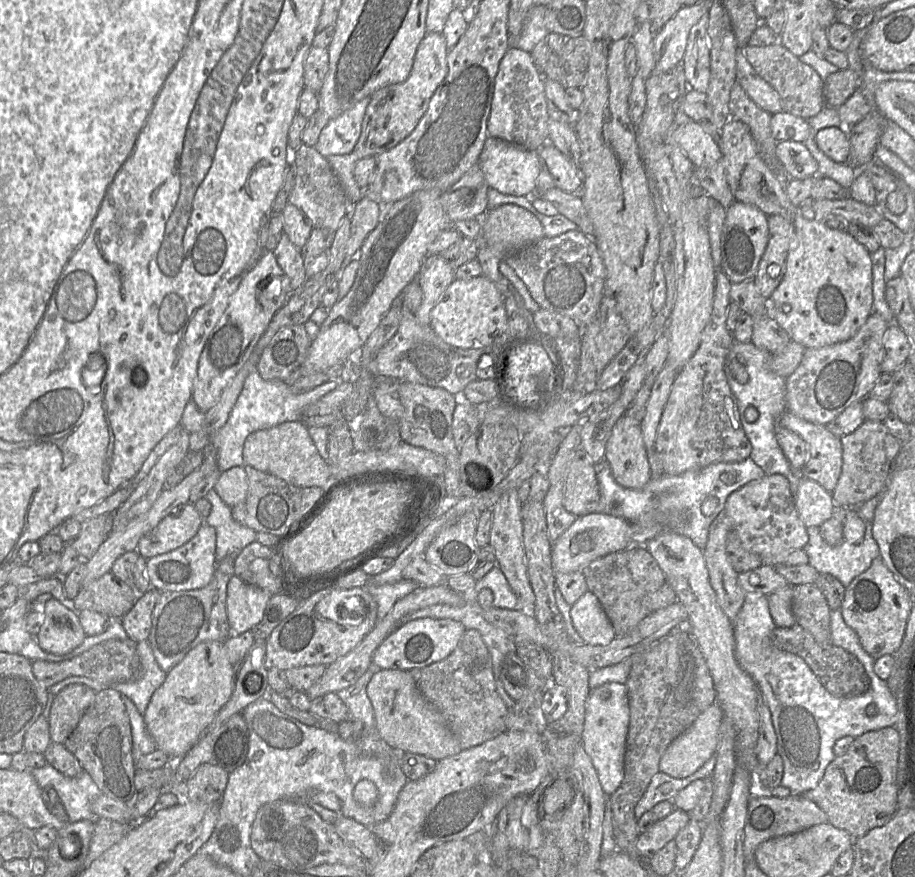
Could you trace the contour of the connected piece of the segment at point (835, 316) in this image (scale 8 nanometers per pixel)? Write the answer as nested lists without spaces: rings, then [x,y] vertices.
[[[820,219],[795,220],[795,241],[786,260],[786,272],[772,293],[771,315],[792,341],[806,349],[821,348],[852,338],[873,312],[871,253],[848,231],[832,229]]]

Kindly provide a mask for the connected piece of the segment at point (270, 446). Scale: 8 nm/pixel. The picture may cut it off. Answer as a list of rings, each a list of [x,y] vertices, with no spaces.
[[[291,421],[251,433],[243,446],[244,465],[268,473],[299,487],[318,486],[324,488],[330,483],[330,467],[321,457],[312,440],[308,427],[301,421]]]

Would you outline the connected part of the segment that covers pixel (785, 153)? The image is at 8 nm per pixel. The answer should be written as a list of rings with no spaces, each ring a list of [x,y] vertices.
[[[778,141],[776,158],[791,179],[805,179],[818,175],[818,162],[804,143],[798,141]]]

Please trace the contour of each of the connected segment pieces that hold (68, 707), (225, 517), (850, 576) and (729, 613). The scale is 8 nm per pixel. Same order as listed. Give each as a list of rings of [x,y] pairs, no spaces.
[[[70,684],[55,697],[48,717],[51,741],[63,744],[93,702],[96,692],[83,684]]]
[[[215,489],[210,490],[205,498],[211,504],[211,511],[205,523],[216,531],[217,565],[217,562],[226,556],[239,554],[244,547],[257,541],[257,532],[233,519],[232,509],[222,501]]]
[[[878,494],[857,508],[857,513],[859,517],[865,521],[866,526],[864,538],[859,544],[852,544],[844,540],[840,545],[830,546],[821,536],[818,526],[807,528],[809,541],[805,545],[804,550],[808,555],[809,564],[814,567],[818,573],[831,574],[836,577],[844,587],[847,587],[856,576],[870,567],[873,559],[881,557],[879,546],[872,534],[872,521],[880,500],[881,494]]]
[[[723,510],[712,523],[703,550],[717,601],[726,616],[734,621],[744,604],[746,593],[739,585],[739,573],[733,568],[726,553],[727,536],[731,530],[731,522]]]

